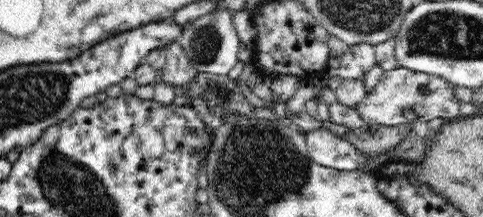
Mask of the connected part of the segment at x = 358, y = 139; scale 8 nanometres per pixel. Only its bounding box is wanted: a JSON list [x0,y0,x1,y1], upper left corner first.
[346,124,402,156]

